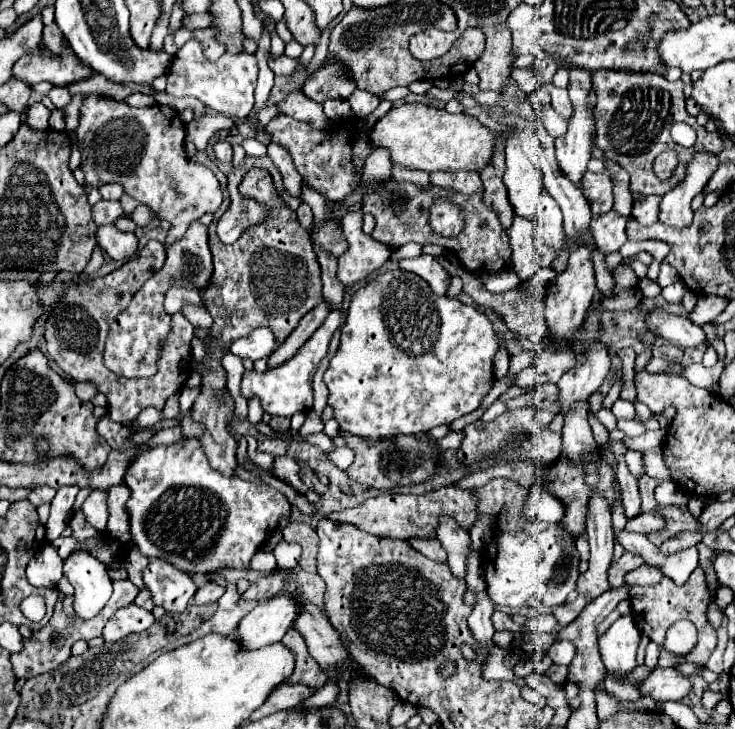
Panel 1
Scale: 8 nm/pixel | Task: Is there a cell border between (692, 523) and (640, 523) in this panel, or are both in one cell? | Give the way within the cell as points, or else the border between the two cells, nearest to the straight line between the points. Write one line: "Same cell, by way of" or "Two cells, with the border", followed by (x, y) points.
Two cells, with the border (648, 536), (653, 532), (660, 532), (665, 527), (665, 519), (663, 518), (663, 515), (653, 512)

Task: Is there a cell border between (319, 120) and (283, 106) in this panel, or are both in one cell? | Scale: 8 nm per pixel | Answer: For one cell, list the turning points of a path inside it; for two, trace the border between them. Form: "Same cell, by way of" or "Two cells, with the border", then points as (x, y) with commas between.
Same cell, by way of (286, 106)

